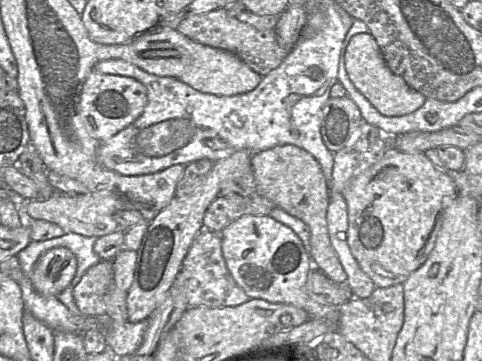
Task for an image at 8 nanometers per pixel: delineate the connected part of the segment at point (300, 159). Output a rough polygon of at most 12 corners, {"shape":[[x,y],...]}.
{"shape":[[296,145],[253,153],[258,192],[309,227],[312,266],[346,271],[328,232],[330,191]]}

